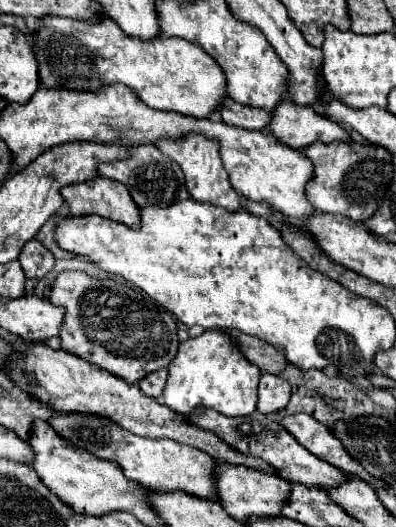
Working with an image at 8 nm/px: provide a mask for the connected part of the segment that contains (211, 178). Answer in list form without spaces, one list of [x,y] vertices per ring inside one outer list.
[[[191,132],[191,134],[185,134],[181,138],[175,138],[175,140],[159,138],[155,142],[155,146],[181,166],[181,170],[185,174],[185,180],[187,180],[187,190],[189,190],[193,200],[205,202],[205,204],[215,204],[215,206],[221,206],[221,208],[227,208],[227,210],[237,210],[241,206],[241,196],[231,186],[229,176],[223,168],[217,140],[213,140],[205,134]]]

